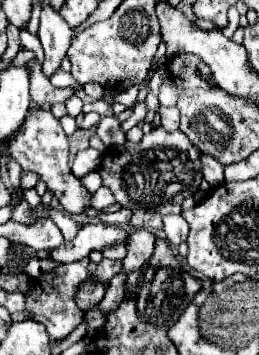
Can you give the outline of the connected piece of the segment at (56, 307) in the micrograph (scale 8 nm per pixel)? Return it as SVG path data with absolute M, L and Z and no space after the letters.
M84 257L84 259L76 261L76 263L60 265L54 271L44 273L42 277L38 277L38 279L32 281L32 287L26 293L26 313L28 313L28 319L33 319L36 323L42 323L46 327L46 331L48 331L50 337L60 337L62 339L84 321L84 313L74 303L74 293L78 291L78 285L84 279L92 279L92 277L96 277L96 279L112 279L120 271L120 267L122 267L122 261L102 259L102 263L96 269L96 273L90 275L88 269L86 269L88 261L90 259Z

